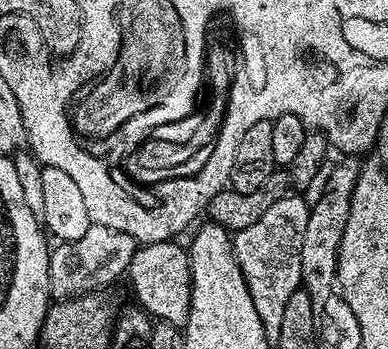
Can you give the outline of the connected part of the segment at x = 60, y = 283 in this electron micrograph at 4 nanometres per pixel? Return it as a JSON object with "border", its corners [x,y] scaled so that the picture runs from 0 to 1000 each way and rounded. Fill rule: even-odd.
{"border":[[[235,645],[204,691],[180,696],[149,693],[126,725],[126,842],[139,860],[186,857],[201,845],[224,845],[258,837],[258,822],[291,811],[302,797],[320,791],[338,759],[338,736],[353,722],[353,688],[327,668],[299,662],[284,650]]]}

